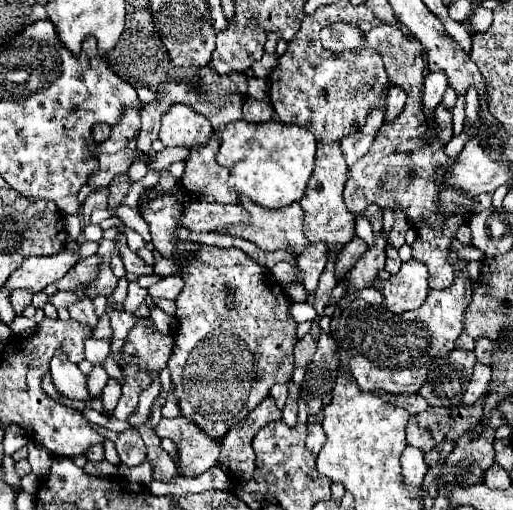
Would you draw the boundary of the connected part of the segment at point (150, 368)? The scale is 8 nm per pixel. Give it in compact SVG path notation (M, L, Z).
M139 318L123 344L123 356L119 366L129 366L131 358L137 358L137 366L143 372L161 372L173 352L173 334L161 334L151 318Z

